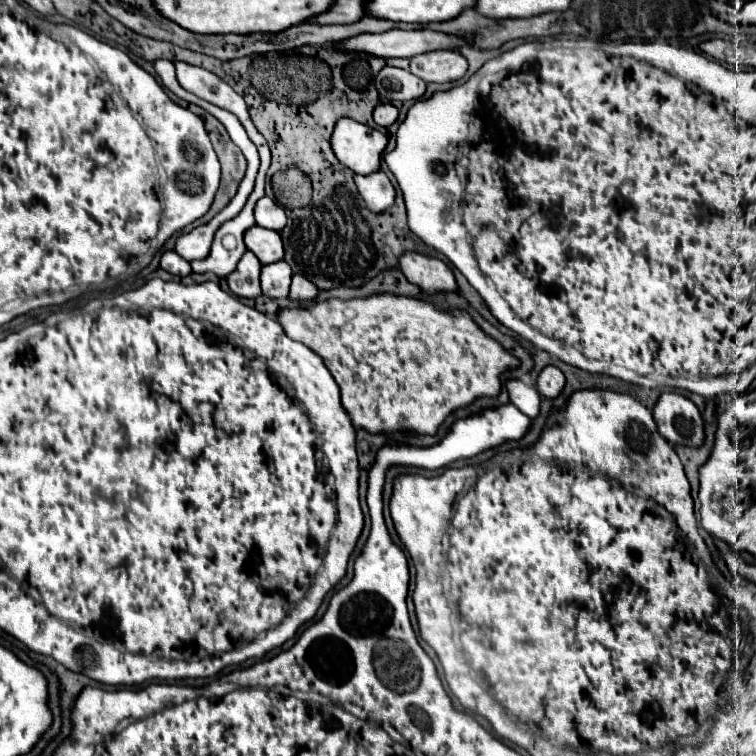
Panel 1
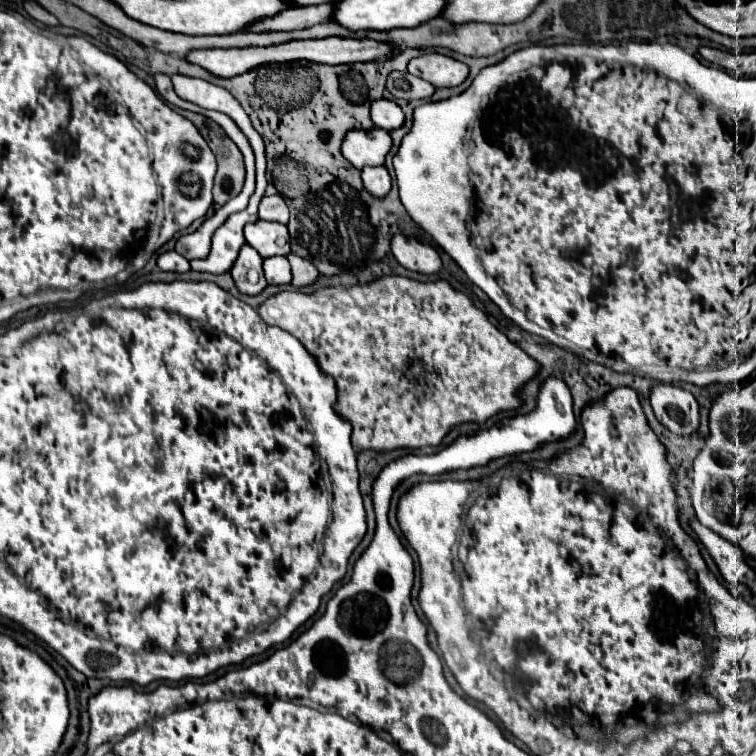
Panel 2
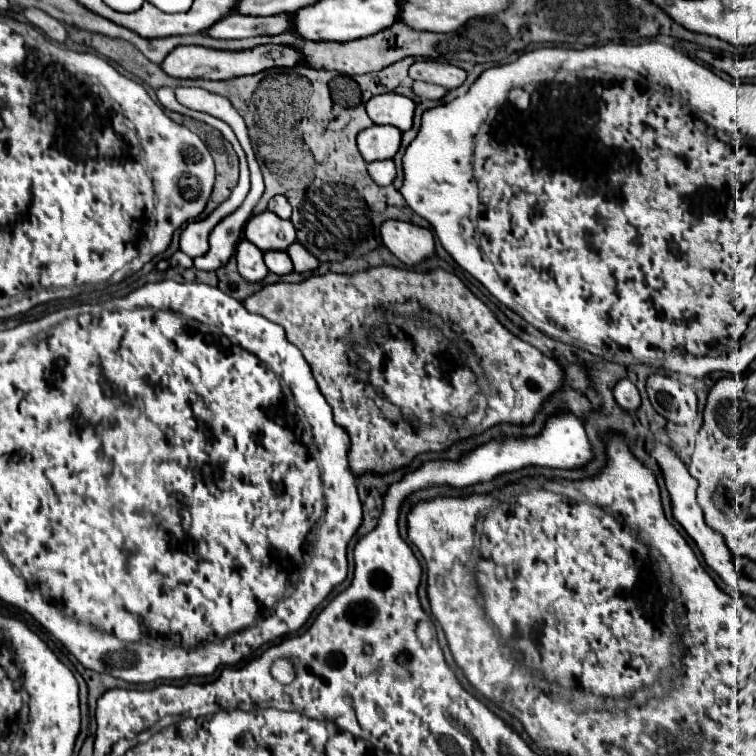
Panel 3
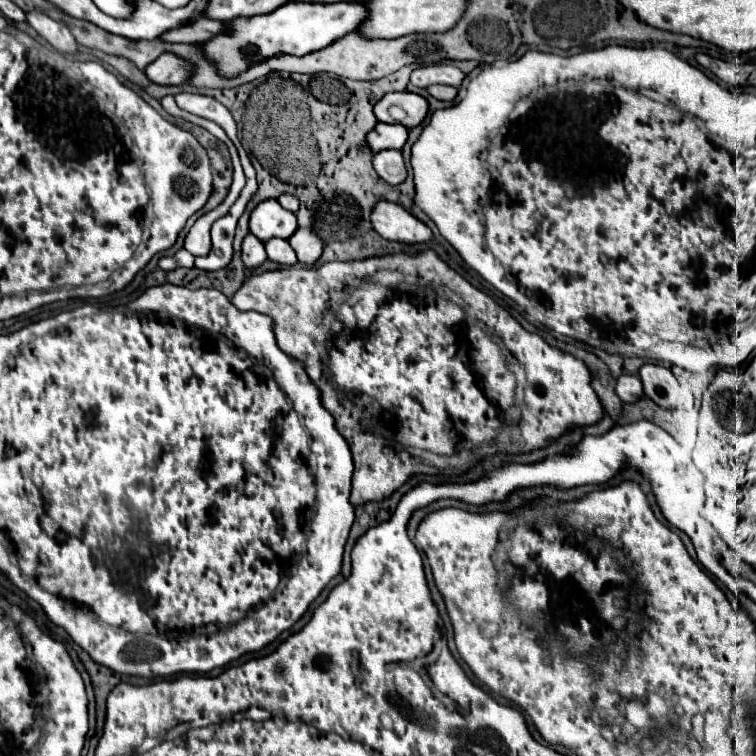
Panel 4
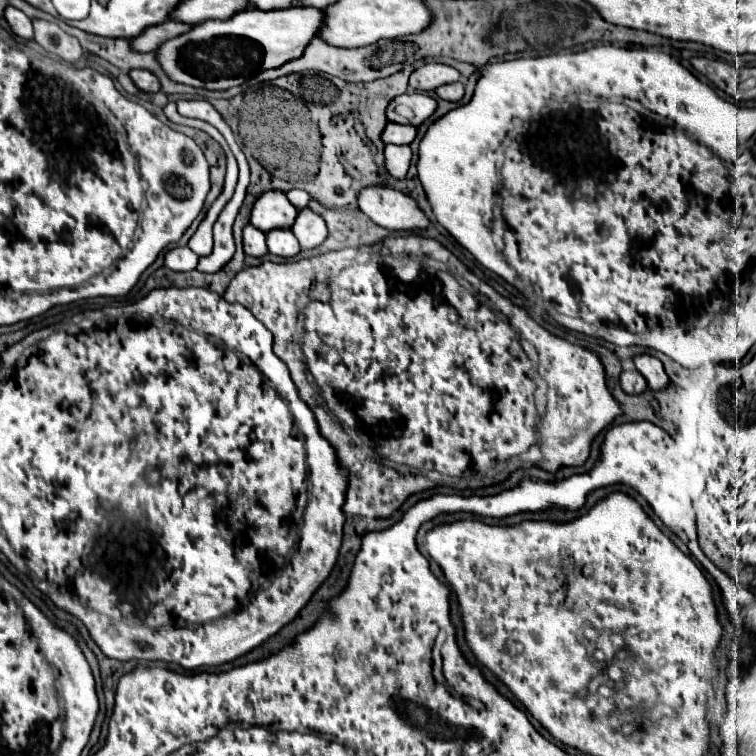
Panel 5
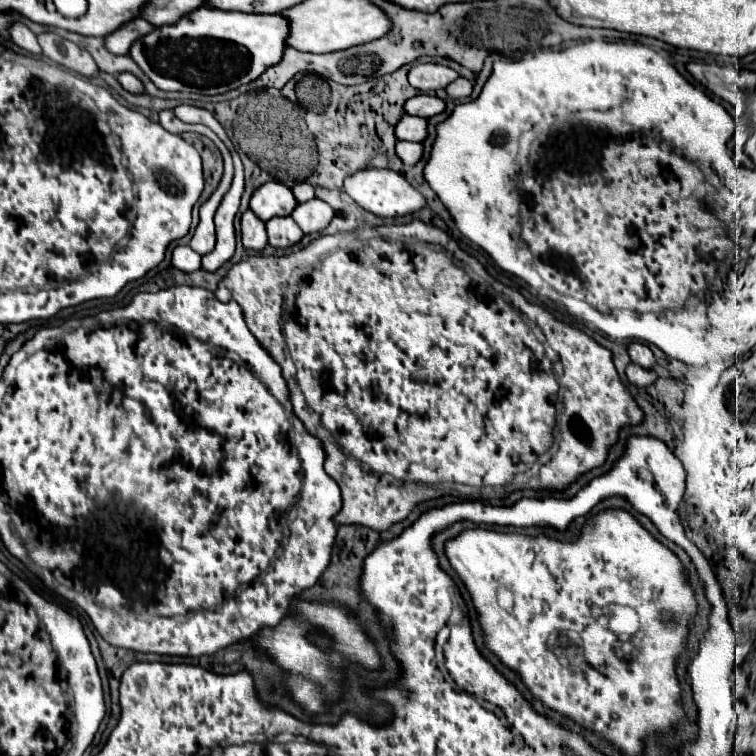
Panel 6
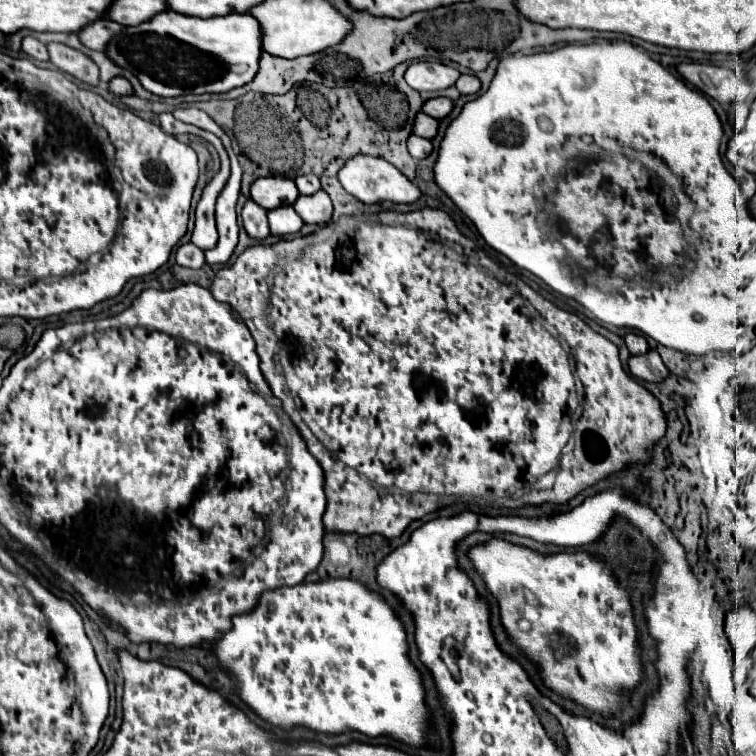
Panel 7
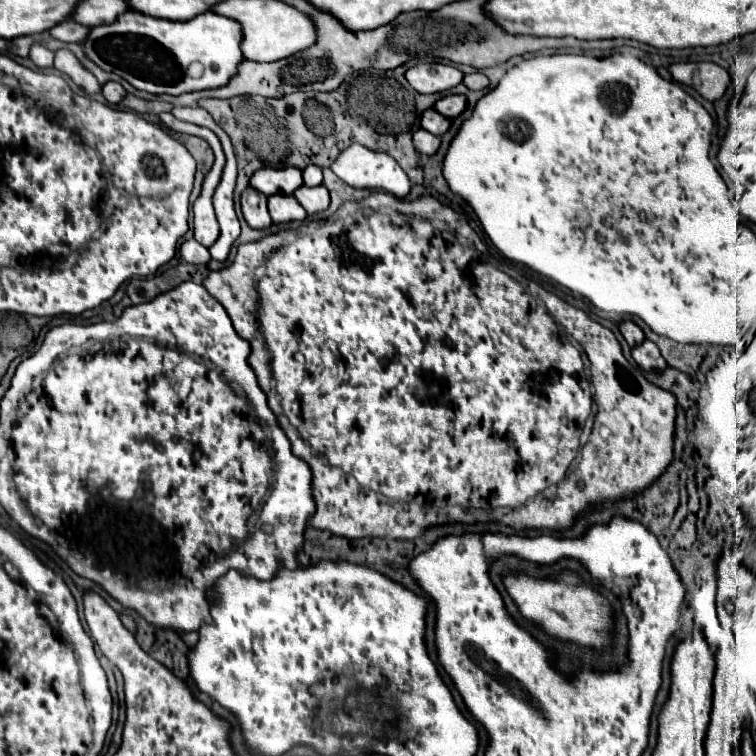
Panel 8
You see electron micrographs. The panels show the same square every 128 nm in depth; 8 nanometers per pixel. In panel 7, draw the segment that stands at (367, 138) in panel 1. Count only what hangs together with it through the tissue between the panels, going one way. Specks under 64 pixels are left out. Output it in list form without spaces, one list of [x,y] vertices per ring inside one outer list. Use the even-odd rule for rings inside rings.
[[[420,112],[420,114],[418,114],[418,120],[416,120],[416,124],[414,124],[414,134],[432,140],[432,138],[438,134],[438,124],[440,124],[440,122],[438,122],[436,118]]]

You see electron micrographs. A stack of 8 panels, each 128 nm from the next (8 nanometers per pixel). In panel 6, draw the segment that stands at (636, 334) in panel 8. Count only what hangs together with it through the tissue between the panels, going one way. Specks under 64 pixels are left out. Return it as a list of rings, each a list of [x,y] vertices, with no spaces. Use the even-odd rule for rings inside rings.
[[[630,342],[628,344],[628,354],[632,358],[632,362],[644,366],[644,368],[654,368],[656,360],[654,360],[654,354],[652,350],[646,346],[646,344],[640,344],[640,342]]]

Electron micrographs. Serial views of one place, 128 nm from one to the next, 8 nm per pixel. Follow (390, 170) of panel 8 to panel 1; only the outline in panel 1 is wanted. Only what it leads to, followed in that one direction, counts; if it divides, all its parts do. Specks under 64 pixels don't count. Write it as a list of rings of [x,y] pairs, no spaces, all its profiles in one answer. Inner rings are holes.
[[[404,252],[400,258],[400,270],[424,292],[458,290],[452,270],[440,258],[424,256],[418,252]]]

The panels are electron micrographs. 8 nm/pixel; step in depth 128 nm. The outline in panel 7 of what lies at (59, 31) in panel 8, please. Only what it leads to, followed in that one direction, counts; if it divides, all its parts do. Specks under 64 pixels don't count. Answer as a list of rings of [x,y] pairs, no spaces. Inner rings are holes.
[[[94,20],[90,24],[86,24],[76,36],[78,40],[92,50],[102,50],[106,46],[106,40],[110,40],[110,36],[120,28],[120,24],[108,22],[108,20]]]

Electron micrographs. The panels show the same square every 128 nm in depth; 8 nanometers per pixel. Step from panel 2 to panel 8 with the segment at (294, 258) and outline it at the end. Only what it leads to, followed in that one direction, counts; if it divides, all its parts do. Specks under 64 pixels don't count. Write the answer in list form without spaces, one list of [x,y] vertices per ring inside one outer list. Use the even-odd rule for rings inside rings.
[[[300,186],[296,192],[294,192],[296,200],[306,208],[308,214],[316,214],[316,212],[322,212],[330,206],[330,196],[328,196],[328,190],[324,186]]]

